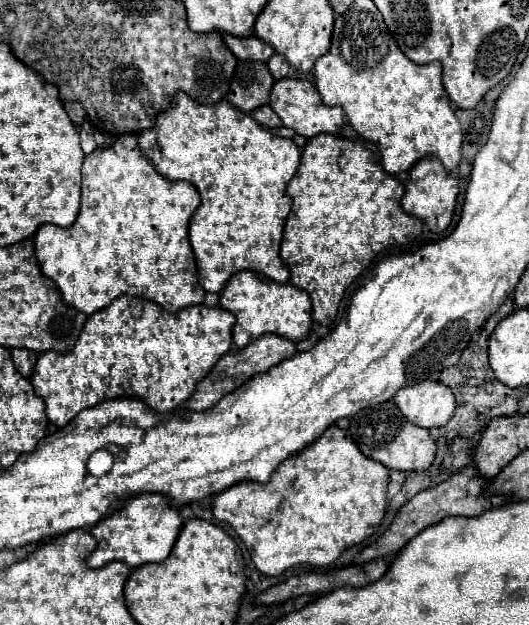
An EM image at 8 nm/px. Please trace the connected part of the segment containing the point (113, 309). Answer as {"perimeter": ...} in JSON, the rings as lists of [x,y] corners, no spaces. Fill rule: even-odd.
{"perimeter":[[[131,296],[115,298],[107,308],[91,314],[73,346],[67,354],[43,352],[33,368],[31,384],[35,394],[43,398],[47,410],[47,418],[63,428],[71,422],[81,410],[97,406],[105,400],[121,398],[121,396],[139,396],[143,398],[153,410],[165,414],[173,408],[181,406],[189,400],[195,392],[199,380],[213,368],[213,364],[231,350],[231,328],[235,324],[235,316],[229,310],[219,306],[187,306],[175,314],[163,310],[161,306]]]}

